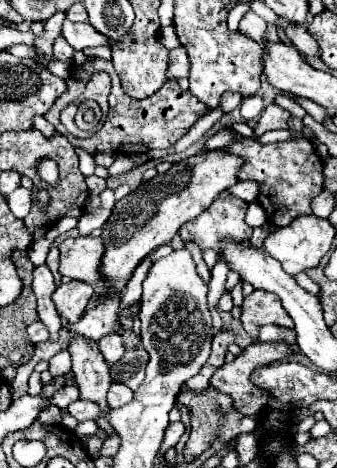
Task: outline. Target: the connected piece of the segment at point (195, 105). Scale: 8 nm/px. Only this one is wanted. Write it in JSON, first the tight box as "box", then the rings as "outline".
{"box":[69,56,209,154],"outline":[[[89,56],[85,60],[85,64],[79,66],[79,72],[107,72],[111,76],[111,104],[109,104],[109,116],[105,120],[105,126],[97,134],[93,134],[91,138],[85,138],[85,140],[69,136],[69,140],[75,148],[85,148],[85,152],[89,152],[89,154],[97,154],[97,152],[133,154],[133,152],[147,152],[149,148],[151,150],[171,148],[177,140],[181,140],[185,136],[185,132],[201,116],[205,116],[209,112],[209,108],[205,108],[205,104],[201,104],[201,100],[197,100],[189,90],[181,90],[177,80],[173,80],[173,78],[167,80],[161,86],[161,90],[155,92],[153,96],[135,100],[123,92],[119,78],[113,70],[113,64],[109,60]]]}

